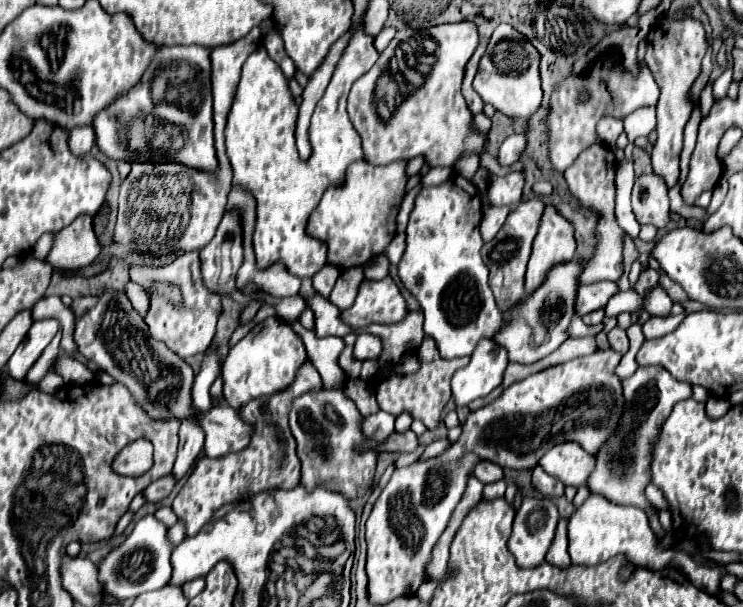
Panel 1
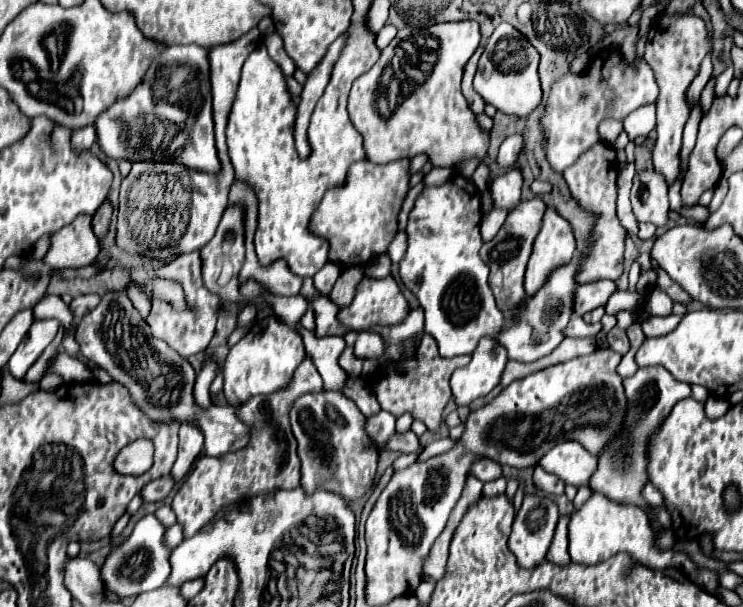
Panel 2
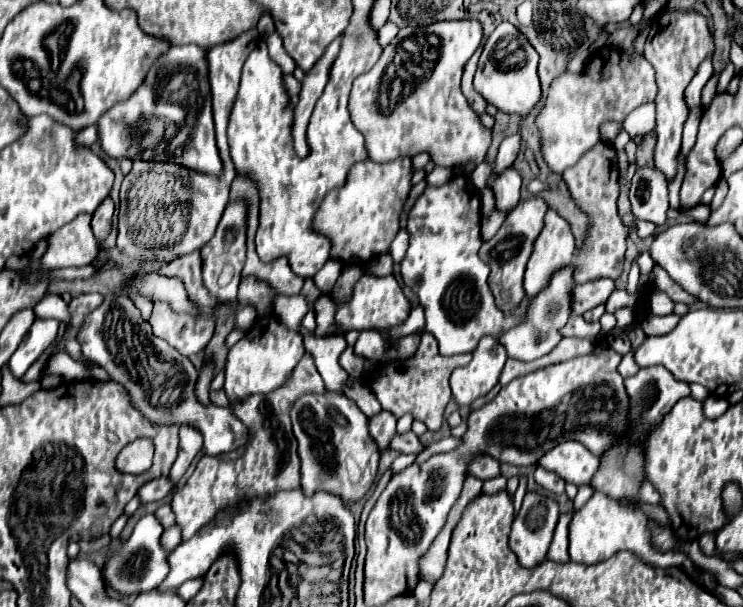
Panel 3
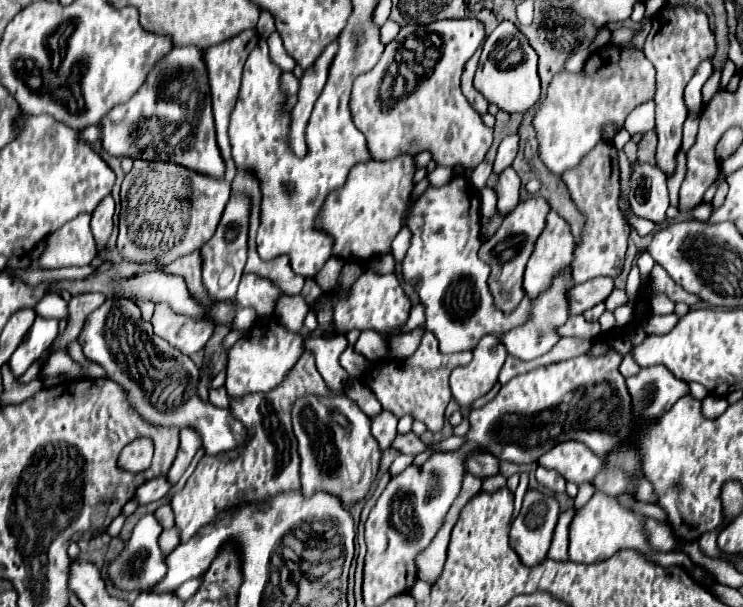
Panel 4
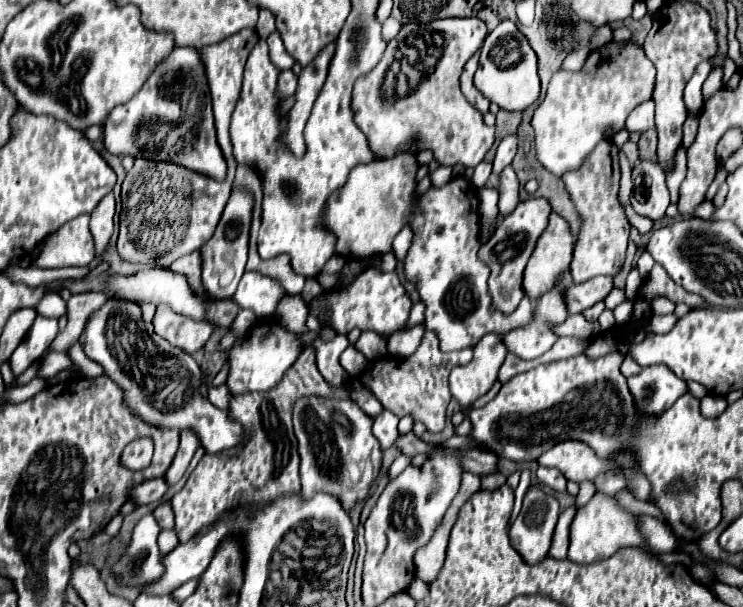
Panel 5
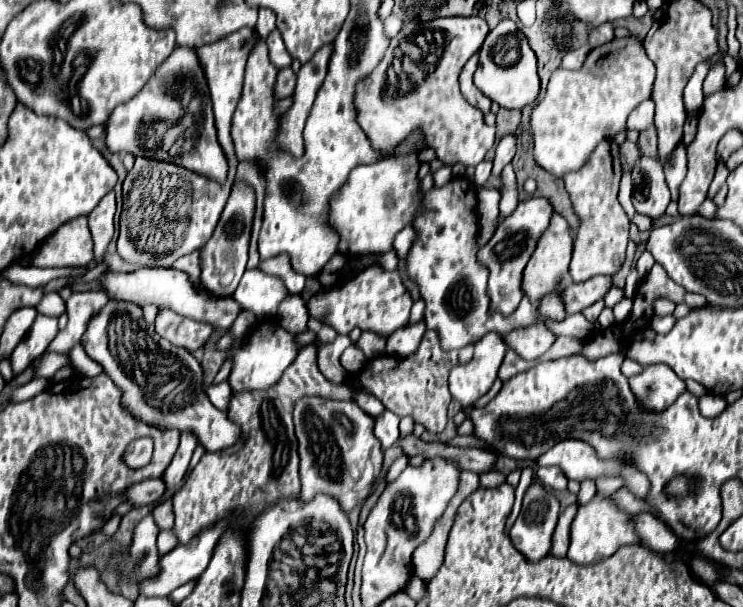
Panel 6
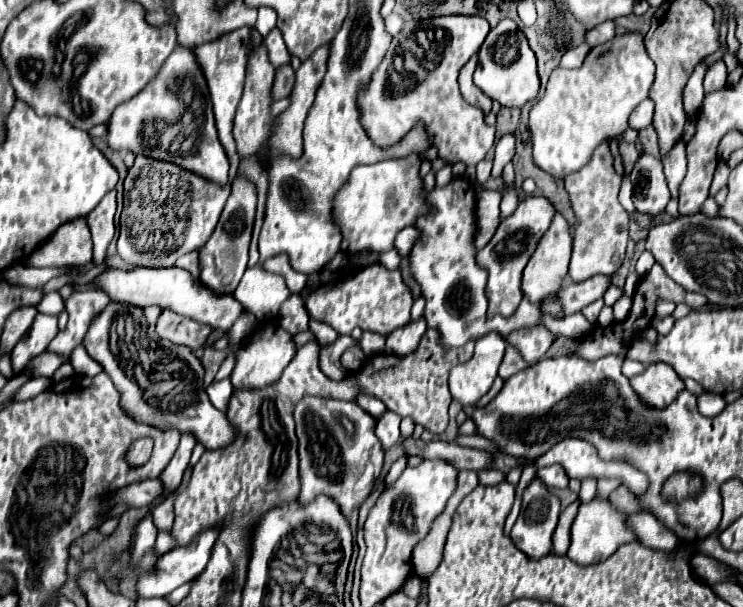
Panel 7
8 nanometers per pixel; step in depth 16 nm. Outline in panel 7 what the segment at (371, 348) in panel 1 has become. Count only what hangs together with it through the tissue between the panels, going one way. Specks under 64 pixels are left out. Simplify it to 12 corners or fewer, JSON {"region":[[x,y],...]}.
{"region":[[364,332],[358,346],[366,356],[386,352],[386,336]]}

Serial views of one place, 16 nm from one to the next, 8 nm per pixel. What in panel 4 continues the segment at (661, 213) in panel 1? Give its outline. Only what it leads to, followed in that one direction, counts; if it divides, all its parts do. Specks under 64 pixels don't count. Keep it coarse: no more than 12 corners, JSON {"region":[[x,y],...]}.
{"region":[[654,164],[632,174],[630,206],[638,218],[662,224],[666,176]]}

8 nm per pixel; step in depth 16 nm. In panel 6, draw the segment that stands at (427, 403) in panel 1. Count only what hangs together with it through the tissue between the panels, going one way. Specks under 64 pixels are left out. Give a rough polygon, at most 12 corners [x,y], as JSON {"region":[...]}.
{"region":[[426,330],[408,358],[378,356],[358,376],[386,410],[438,434],[448,374],[474,346],[444,352]]}

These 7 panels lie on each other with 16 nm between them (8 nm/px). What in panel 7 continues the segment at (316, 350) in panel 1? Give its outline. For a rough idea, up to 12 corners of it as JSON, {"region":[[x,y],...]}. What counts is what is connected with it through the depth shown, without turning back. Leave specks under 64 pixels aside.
{"region":[[350,336],[320,346],[320,370],[332,380],[342,380],[346,370],[340,356],[356,342]]}

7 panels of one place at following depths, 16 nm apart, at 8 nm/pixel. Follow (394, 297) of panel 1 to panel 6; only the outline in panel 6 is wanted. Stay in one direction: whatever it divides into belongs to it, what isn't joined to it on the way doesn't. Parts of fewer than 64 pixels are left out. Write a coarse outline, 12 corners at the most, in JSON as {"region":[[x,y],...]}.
{"region":[[376,266],[308,300],[338,334],[390,336],[412,300]]}

